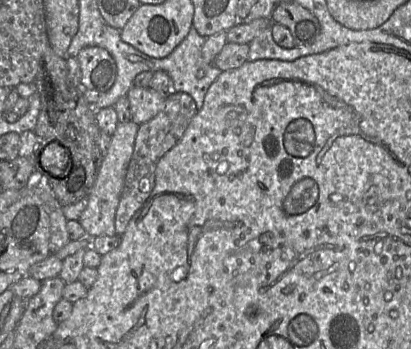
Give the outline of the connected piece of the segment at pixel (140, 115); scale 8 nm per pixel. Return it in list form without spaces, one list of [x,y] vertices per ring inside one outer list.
[[[132,86],[126,95],[130,105],[131,121],[141,125],[154,118],[163,108],[167,94],[159,93],[149,86]]]

